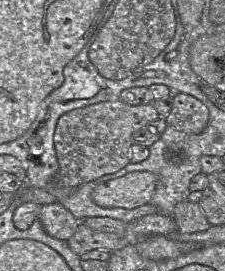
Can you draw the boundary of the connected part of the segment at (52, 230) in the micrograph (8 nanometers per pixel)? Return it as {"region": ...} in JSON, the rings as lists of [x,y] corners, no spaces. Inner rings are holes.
{"region":[[[59,202],[43,205],[38,220],[48,235],[65,241],[75,234],[80,222]]]}

